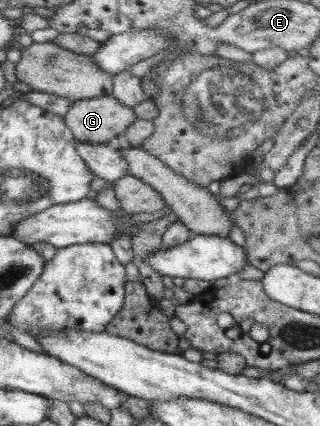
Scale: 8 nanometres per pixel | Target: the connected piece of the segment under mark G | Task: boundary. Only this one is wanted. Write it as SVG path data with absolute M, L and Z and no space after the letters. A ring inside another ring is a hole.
M112 95L99 96L91 99L78 99L70 104L68 112L63 116L67 127L74 139L89 144L109 144L119 134L126 132L127 128L136 120L134 109L119 103Z

